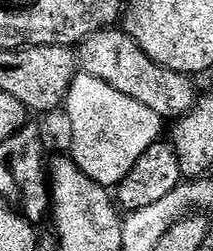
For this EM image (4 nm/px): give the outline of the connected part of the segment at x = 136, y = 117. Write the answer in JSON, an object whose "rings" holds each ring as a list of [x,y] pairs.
{"rings":[[[77,73],[68,90],[66,112],[68,127],[72,130],[70,157],[86,173],[86,177],[109,189],[122,182],[126,173],[134,169],[134,161],[150,149],[150,145],[161,142],[162,120],[154,109],[146,109],[142,101],[118,93],[106,81],[93,75]]]}

